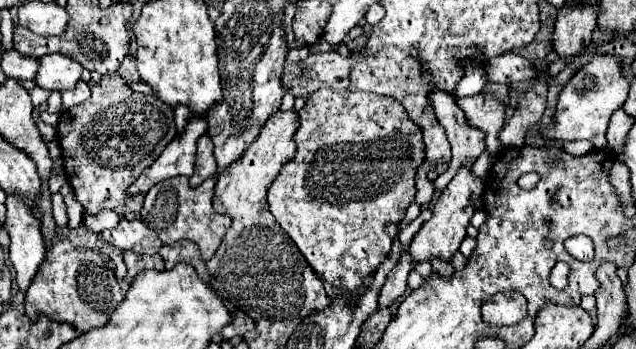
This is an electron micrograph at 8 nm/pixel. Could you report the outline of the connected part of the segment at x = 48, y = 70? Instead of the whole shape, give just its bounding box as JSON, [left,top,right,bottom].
[34,54,82,90]

